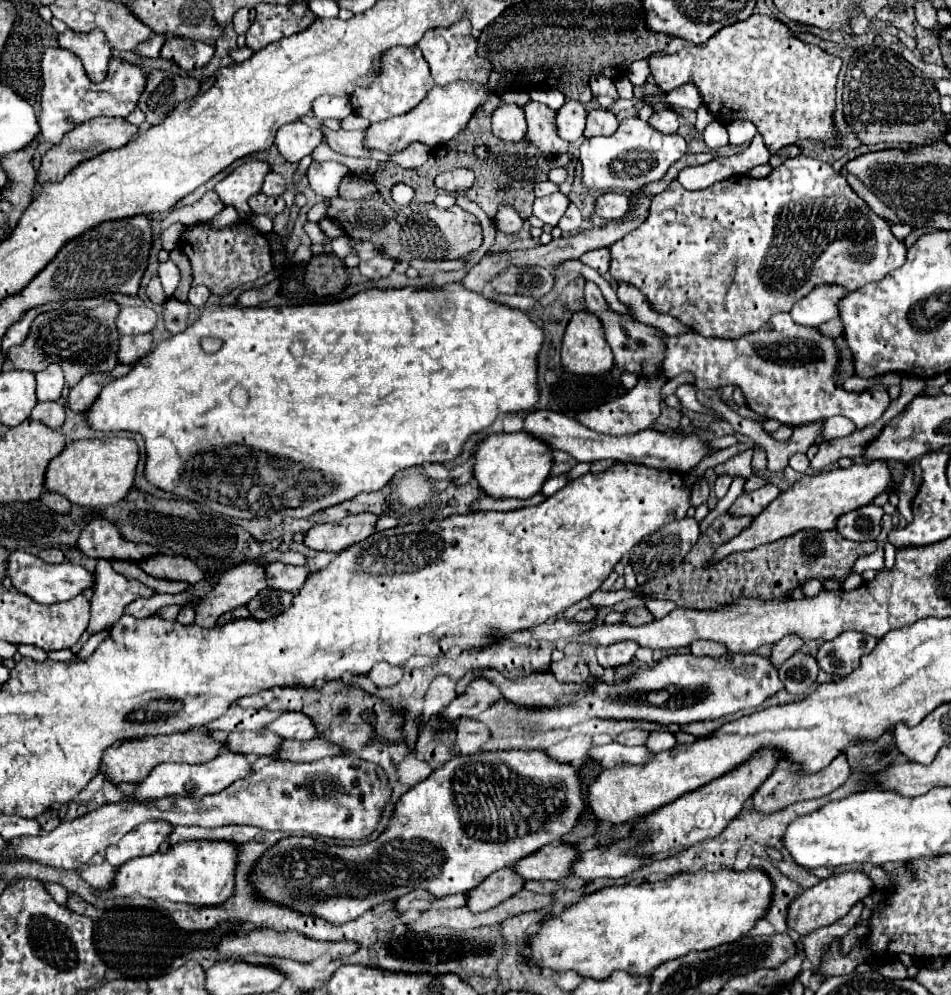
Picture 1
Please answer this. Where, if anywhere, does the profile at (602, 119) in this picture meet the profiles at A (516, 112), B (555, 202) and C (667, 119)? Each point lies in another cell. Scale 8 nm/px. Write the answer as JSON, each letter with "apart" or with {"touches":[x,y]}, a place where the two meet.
{"A":"apart","B":"apart","C":"apart"}

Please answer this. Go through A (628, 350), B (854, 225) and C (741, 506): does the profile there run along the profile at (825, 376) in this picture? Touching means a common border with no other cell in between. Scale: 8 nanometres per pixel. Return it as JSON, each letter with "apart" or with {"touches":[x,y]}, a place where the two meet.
{"A":{"touches":[663,352]},"B":{"touches":[741,335]},"C":"apart"}

